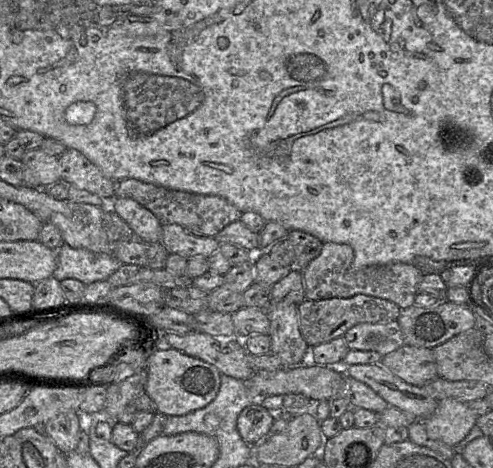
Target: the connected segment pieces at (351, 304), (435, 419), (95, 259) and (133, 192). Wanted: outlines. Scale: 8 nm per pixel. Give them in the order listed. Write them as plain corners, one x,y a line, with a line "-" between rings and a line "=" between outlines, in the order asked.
365,294
349,298
305,299
297,307
299,329
310,347
341,337
351,327
360,323
387,323
397,320
401,312
401,308
396,303
=
446,398
438,401
435,412
422,422
429,438
455,447
476,425
477,418
467,402
=
64,243
56,254
57,266
52,276
59,282
77,279
87,286
96,281
107,280
121,266
111,254
72,248
=
123,179
117,182
115,196
137,201
150,210
162,226
178,224
197,236
215,237
225,226
239,220
242,215
242,211
220,196
171,190
137,179

